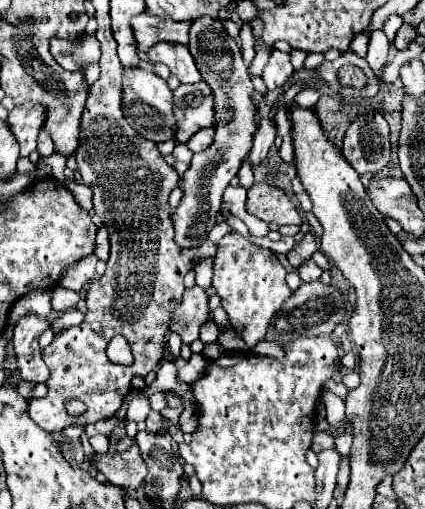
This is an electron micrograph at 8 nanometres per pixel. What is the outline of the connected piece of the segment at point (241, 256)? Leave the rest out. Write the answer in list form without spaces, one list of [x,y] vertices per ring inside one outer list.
[[[236,232],[224,236],[218,242],[212,286],[216,288],[216,294],[222,296],[222,308],[228,312],[230,322],[240,324],[240,328],[234,326],[234,330],[240,332],[240,338],[250,348],[254,348],[258,340],[264,340],[264,334],[268,330],[272,316],[278,312],[284,300],[288,300],[288,296],[292,294],[284,276],[286,276],[286,270],[278,262],[272,250],[256,246]]]

